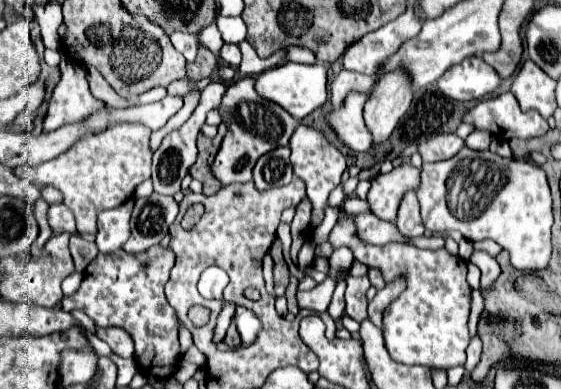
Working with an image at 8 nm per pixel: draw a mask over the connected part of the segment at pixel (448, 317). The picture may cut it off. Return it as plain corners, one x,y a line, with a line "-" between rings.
350,217
336,223
330,233
330,245
348,245
360,263
382,272
386,283
400,276
406,278
406,291
384,311
382,333
384,345
390,357
404,365
424,365
430,369
450,369
464,365
468,337
468,313
470,313
470,285
466,283
466,261
458,255
450,255
446,249
418,249
404,243
368,245
356,239
356,227

